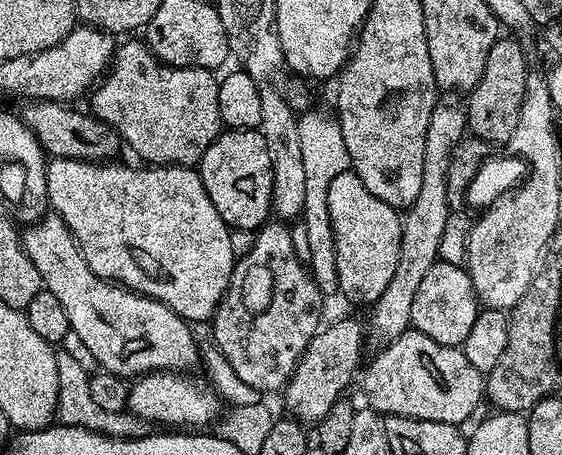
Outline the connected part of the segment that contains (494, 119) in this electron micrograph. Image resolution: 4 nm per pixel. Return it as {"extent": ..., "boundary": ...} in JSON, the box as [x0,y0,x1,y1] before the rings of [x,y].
{"extent":[467,38,531,146],"boundary":[[[499,38],[487,54],[487,66],[483,66],[483,78],[468,93],[467,128],[476,139],[490,146],[508,145],[515,126],[519,126],[521,111],[527,95],[527,74],[531,64],[525,61],[525,52],[513,40]]]}

